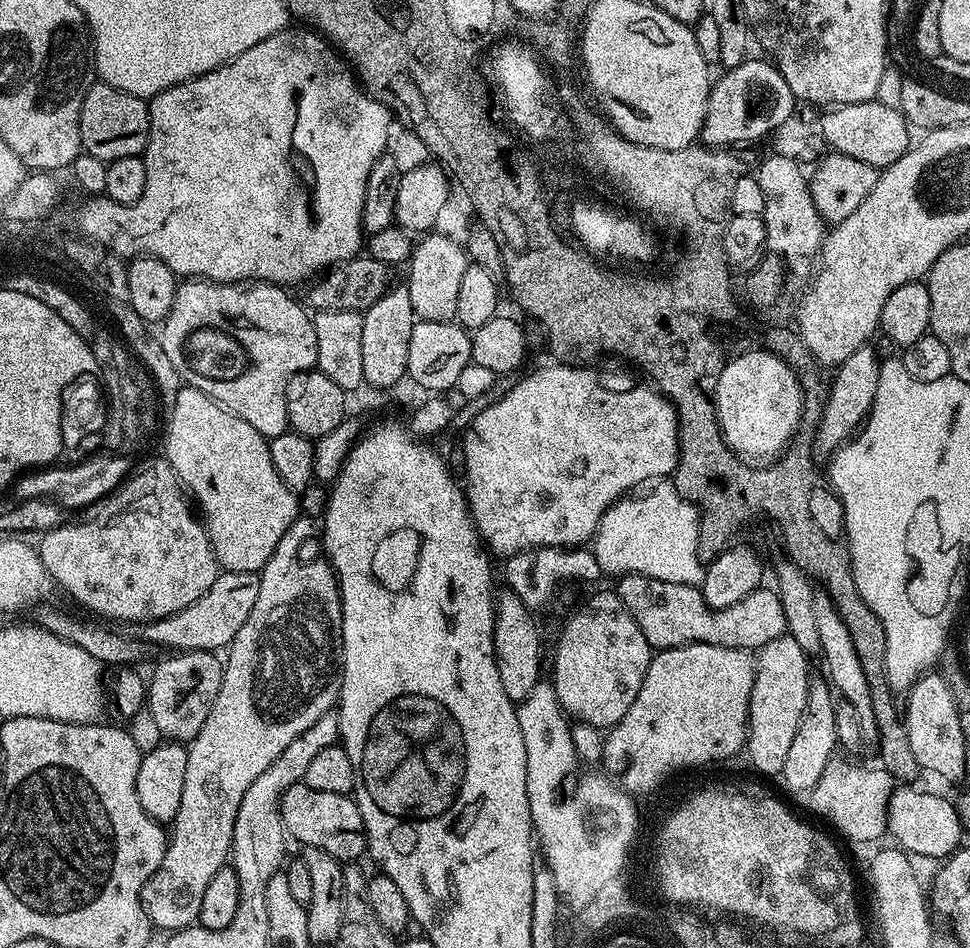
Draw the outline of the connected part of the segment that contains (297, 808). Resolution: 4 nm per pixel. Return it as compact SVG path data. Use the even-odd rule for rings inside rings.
M303 782L290 786L280 802L280 812L284 815L284 830L305 849L321 848L341 862L356 862L365 855L368 839L364 833L362 814L351 795L326 794L326 790L314 790Z

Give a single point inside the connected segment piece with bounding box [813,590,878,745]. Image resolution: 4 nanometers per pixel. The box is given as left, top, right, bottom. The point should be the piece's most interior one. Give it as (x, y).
(845, 674)

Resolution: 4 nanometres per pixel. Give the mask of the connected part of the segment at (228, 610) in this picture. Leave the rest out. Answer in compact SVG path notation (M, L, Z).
M221 571L214 586L210 586L210 590L202 594L202 598L190 602L186 610L178 610L178 614L152 620L149 624L133 624L130 635L136 640L143 640L149 646L158 644L162 648L168 648L164 650L219 653L227 649L234 634L242 630L242 622L250 618L250 610L254 610L254 602L258 599L259 585L259 572Z

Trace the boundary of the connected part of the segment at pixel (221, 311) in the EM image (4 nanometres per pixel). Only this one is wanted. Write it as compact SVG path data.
M188 278L177 287L174 306L162 322L158 339L166 358L187 387L202 390L212 400L217 400L242 422L250 422L258 434L265 438L280 436L289 431L286 414L286 386L288 380L299 372L317 367L318 341L309 309L291 296L279 284L245 282L242 284L217 284L214 280Z

